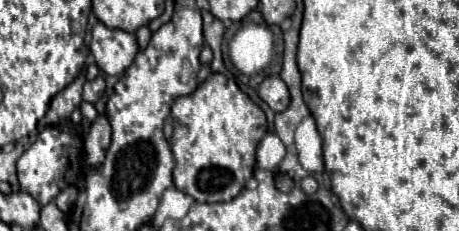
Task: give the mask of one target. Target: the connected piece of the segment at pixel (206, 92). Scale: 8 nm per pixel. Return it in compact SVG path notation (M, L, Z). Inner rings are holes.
M211 73L191 95L179 97L173 107L173 137L171 137L171 151L175 157L173 169L173 185L191 195L199 203L217 203L217 201L231 201L239 195L245 187L245 181L253 177L255 167L255 149L259 141L267 133L267 119L265 113L225 75Z

